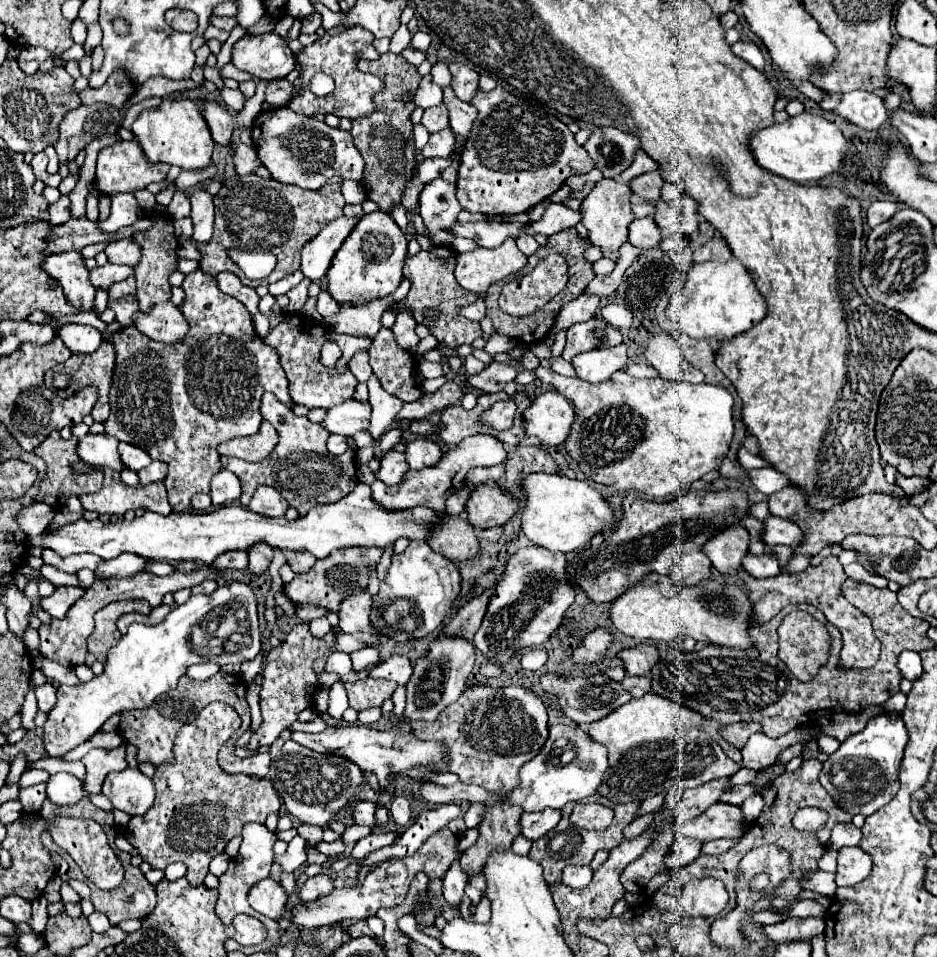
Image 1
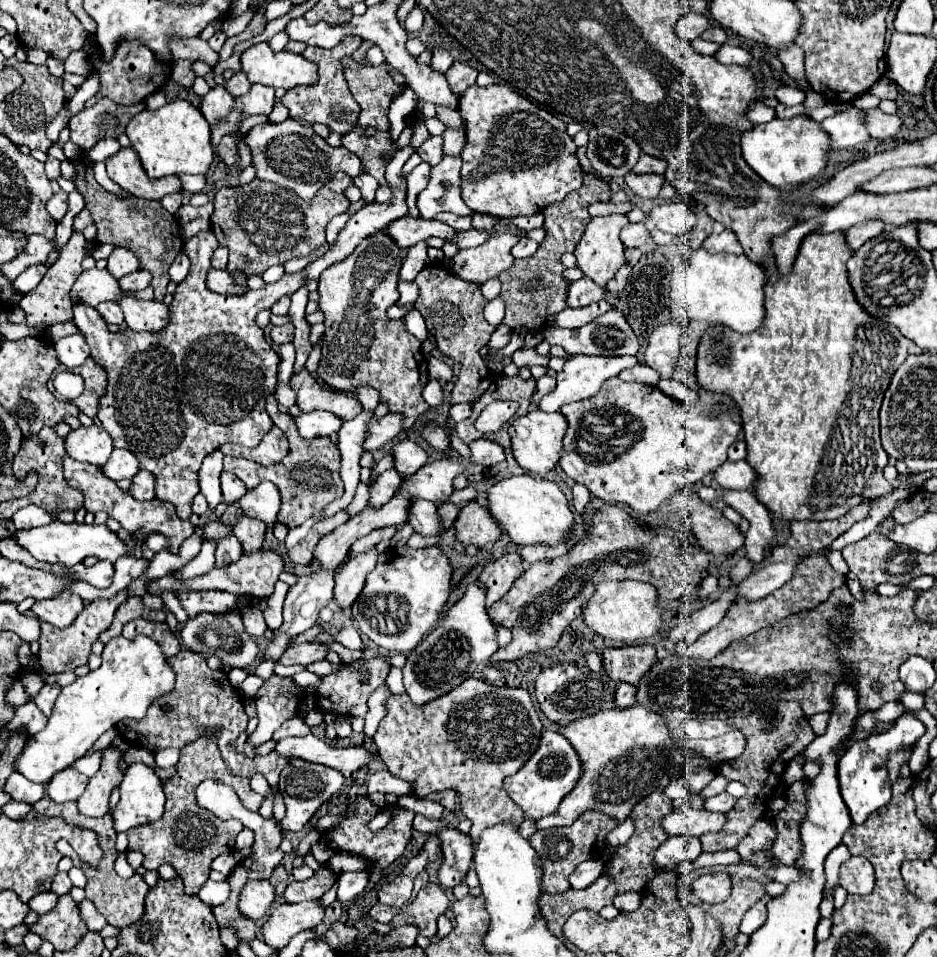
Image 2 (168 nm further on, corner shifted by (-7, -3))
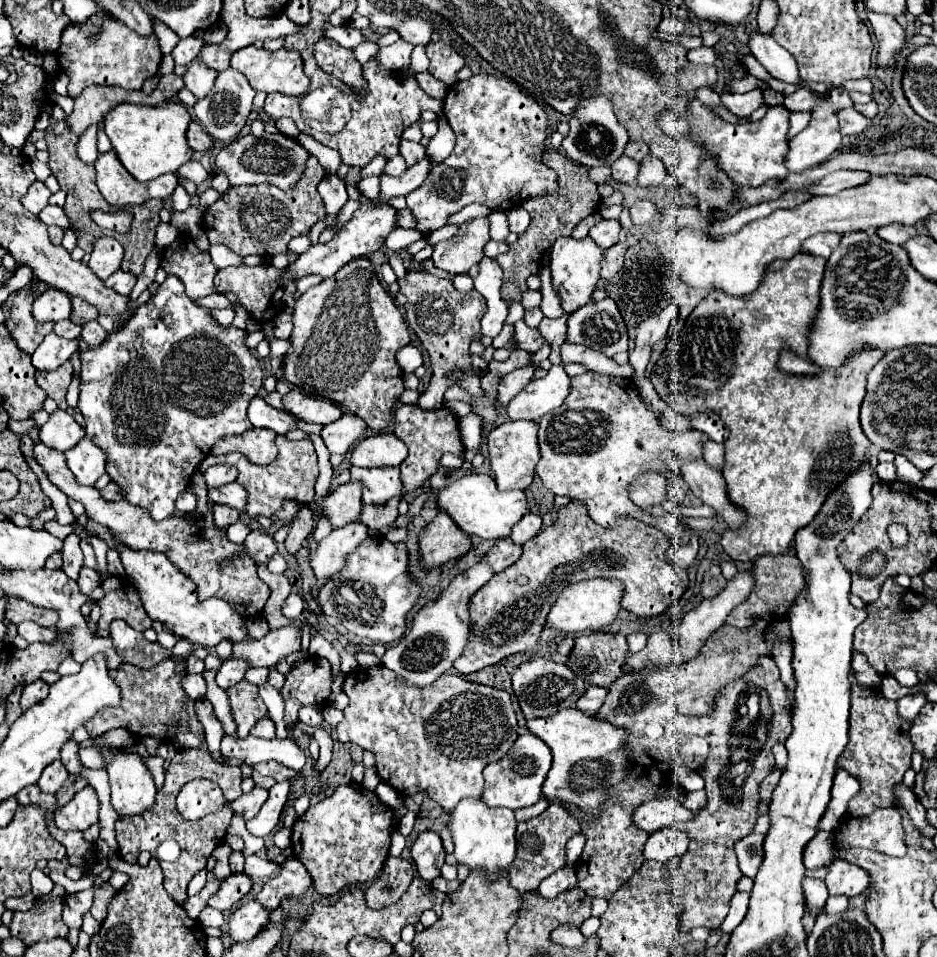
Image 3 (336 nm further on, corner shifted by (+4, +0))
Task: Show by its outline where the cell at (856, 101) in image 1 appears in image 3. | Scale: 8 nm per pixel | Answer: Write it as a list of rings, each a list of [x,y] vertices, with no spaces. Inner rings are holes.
[[[835,87],[829,93],[829,99],[826,102],[819,102],[819,106],[815,106],[815,110],[811,112],[811,122],[809,126],[799,132],[797,136],[791,138],[789,144],[789,154],[785,158],[785,164],[789,168],[789,172],[803,172],[807,168],[813,168],[821,162],[827,160],[827,156],[835,154],[837,148],[841,146],[843,134],[839,130],[839,122],[837,118],[837,110],[853,106],[853,102],[849,96],[849,92],[841,87]]]

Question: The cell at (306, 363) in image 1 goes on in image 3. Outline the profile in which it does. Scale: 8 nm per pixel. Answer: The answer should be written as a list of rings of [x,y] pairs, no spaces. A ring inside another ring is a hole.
[[[291,390],[281,398],[283,406],[299,416],[305,422],[319,422],[319,424],[331,424],[343,416],[341,406],[315,398],[311,394],[301,394],[299,390]]]

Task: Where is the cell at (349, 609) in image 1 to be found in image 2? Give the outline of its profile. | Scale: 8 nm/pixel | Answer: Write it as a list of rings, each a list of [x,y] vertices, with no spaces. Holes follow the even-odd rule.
[[[372,547],[364,553],[358,553],[344,561],[344,565],[338,567],[336,573],[336,587],[334,587],[334,599],[338,607],[346,609],[352,607],[356,597],[362,591],[362,583],[366,581],[366,575],[376,567],[378,561],[378,549]]]

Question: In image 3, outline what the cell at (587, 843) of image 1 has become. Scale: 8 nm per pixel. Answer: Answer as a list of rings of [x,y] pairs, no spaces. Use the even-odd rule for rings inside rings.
[[[551,804],[543,814],[539,814],[537,818],[529,820],[529,822],[519,822],[517,824],[517,858],[515,858],[515,866],[511,868],[509,874],[509,882],[513,888],[517,888],[517,892],[529,892],[529,890],[537,890],[539,884],[543,882],[543,878],[551,876],[553,872],[561,870],[565,864],[565,856],[567,856],[567,840],[575,834],[581,832],[581,822],[571,816],[561,804]]]

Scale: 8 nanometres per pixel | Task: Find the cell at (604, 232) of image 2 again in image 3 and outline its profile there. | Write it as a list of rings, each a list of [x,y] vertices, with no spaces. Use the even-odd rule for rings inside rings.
[[[565,236],[555,240],[551,248],[551,278],[557,294],[561,296],[561,306],[565,312],[575,312],[577,308],[591,302],[591,294],[599,282],[599,270],[603,260],[603,248],[591,240],[591,236],[585,236],[581,240],[573,236]]]

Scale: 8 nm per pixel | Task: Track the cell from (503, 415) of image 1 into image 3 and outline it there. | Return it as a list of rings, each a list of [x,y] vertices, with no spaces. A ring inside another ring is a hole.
[[[407,272],[407,276],[401,278],[397,284],[401,286],[401,292],[407,296],[405,318],[407,318],[409,326],[413,328],[413,332],[419,336],[421,346],[431,356],[433,378],[429,382],[427,392],[421,394],[417,404],[423,410],[439,408],[443,404],[445,390],[449,386],[455,386],[455,384],[465,388],[475,398],[485,398],[485,390],[481,388],[479,376],[473,374],[471,352],[469,352],[469,344],[471,344],[473,336],[477,336],[479,330],[481,330],[479,320],[481,320],[481,316],[487,310],[485,298],[479,292],[475,292],[475,290],[469,292],[469,294],[463,294],[463,292],[453,288],[451,280],[437,278],[437,276],[427,274],[427,272]],[[451,372],[463,372],[465,376],[461,380],[453,382],[449,378]]]

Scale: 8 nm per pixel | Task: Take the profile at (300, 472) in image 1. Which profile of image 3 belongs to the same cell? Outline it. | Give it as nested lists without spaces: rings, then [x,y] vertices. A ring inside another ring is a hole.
[[[279,434],[277,436],[277,448],[279,454],[277,458],[267,464],[267,466],[257,466],[253,462],[249,462],[243,454],[233,452],[233,454],[223,454],[223,456],[213,456],[208,454],[207,458],[199,464],[201,473],[204,473],[207,468],[215,464],[229,464],[235,466],[239,470],[237,482],[241,486],[247,488],[249,492],[249,500],[247,500],[247,514],[257,520],[259,516],[275,516],[275,512],[279,512],[279,508],[283,508],[283,500],[295,500],[295,502],[303,502],[309,504],[313,500],[313,486],[319,478],[319,466],[317,466],[317,454],[315,454],[315,446],[311,440],[289,440],[287,436]]]

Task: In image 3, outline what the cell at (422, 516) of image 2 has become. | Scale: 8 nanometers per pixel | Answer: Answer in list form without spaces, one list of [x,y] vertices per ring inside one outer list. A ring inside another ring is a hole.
[[[351,466],[351,478],[361,480],[365,484],[363,488],[363,504],[387,504],[391,498],[403,496],[403,482],[399,478],[399,468],[355,468]]]

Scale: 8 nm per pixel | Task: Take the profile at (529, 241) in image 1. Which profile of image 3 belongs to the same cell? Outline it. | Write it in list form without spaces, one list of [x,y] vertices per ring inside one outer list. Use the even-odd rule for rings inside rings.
[[[491,240],[491,242],[485,246],[485,256],[495,258],[495,256],[499,256],[499,254],[507,252],[507,248],[509,248],[509,244],[507,244],[507,242],[495,242],[495,240]]]

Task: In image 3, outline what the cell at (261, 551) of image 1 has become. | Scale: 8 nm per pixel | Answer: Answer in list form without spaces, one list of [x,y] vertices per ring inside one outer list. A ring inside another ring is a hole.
[[[215,504],[215,510],[213,510],[215,526],[219,526],[219,528],[227,528],[227,526],[239,522],[239,516],[241,516],[239,510],[229,508],[229,506],[223,506],[223,504]]]

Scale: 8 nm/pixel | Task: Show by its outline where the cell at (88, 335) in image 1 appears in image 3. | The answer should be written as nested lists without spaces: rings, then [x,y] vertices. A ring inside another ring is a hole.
[[[49,332],[31,358],[37,370],[55,370],[67,362],[73,352],[77,352],[77,340],[67,340]]]

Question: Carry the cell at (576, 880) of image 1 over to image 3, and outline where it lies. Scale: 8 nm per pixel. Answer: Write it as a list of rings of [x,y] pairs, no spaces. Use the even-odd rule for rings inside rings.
[[[563,866],[559,872],[547,876],[537,890],[539,890],[541,896],[555,898],[559,892],[565,892],[565,890],[569,890],[569,888],[573,888],[573,886],[577,886],[575,868],[573,868],[573,866]]]

